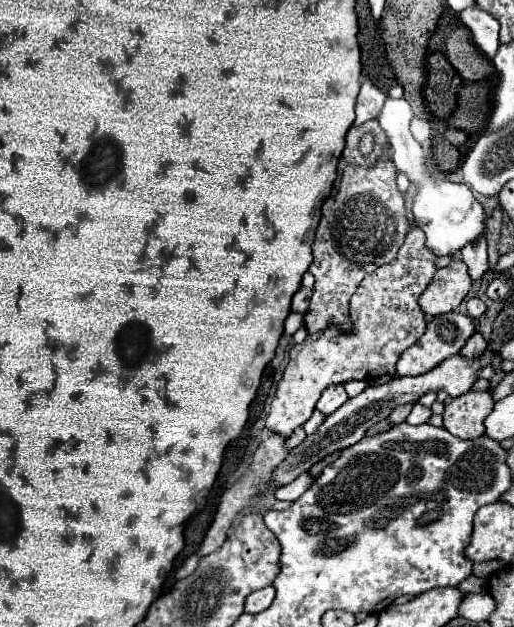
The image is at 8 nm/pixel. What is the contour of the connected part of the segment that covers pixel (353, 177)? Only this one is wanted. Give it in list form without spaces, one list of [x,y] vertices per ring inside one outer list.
[[[382,154],[372,168],[348,164],[342,172],[336,196],[330,196],[324,202],[322,218],[312,244],[314,262],[308,268],[308,272],[312,272],[316,278],[314,294],[304,314],[304,328],[308,334],[324,332],[330,326],[336,326],[342,332],[350,332],[350,296],[364,276],[396,258],[396,252],[402,246],[410,226],[406,220],[404,194],[398,192],[396,176],[396,168],[388,154]]]

